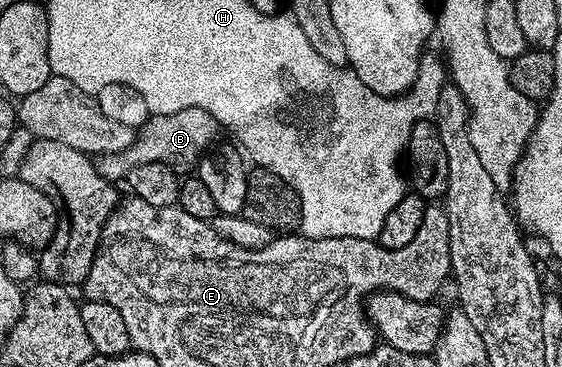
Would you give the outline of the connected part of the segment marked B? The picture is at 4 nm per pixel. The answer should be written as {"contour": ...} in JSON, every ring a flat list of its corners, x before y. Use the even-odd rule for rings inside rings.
{"contour":[[189,108,176,110,176,114,151,115,137,133,132,146,128,146,128,150,120,150,120,154,104,154,100,157,96,164,98,173,105,180,122,182,136,166,144,166,148,162,160,162,179,174,189,173,197,169,199,161,214,144,212,142,217,138,218,132,220,133,220,125,216,118,212,118,212,114,208,114,208,110]]}

